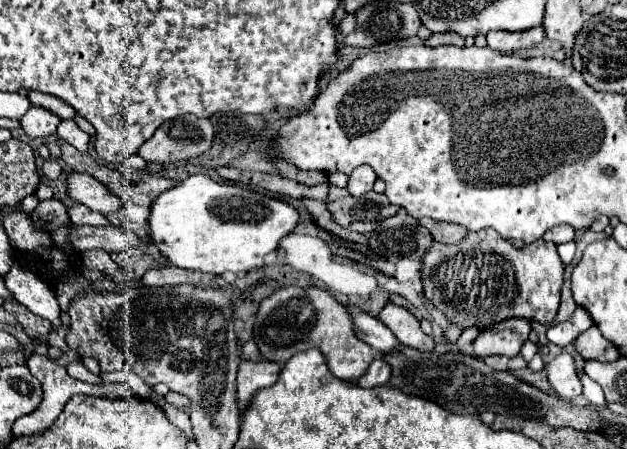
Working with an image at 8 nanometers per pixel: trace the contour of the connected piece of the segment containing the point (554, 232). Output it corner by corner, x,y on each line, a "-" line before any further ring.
559,225
555,229
549,229
543,239
545,241
553,241
555,245
559,243
567,243
567,241
573,241
573,235
575,235
575,229
571,225

